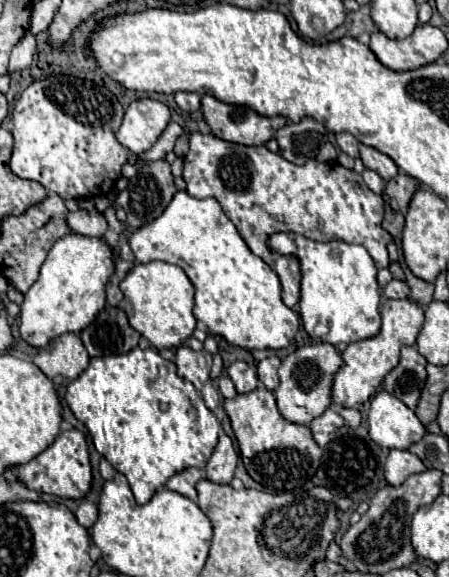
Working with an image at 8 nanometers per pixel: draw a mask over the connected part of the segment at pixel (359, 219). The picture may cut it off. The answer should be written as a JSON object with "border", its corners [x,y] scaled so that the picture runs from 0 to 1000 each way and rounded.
{"border":[[[430,231],[421,262],[412,265],[408,310],[425,341],[479,341],[488,348],[555,432],[617,473],[626,487],[626,518],[644,536],[666,522],[668,461],[659,447],[621,442],[595,428],[595,414],[608,404],[639,400],[702,418],[764,414],[773,421],[795,421],[822,435],[844,466],[866,463],[862,425],[875,411],[862,400],[853,407],[853,345],[808,317],[804,303],[759,289],[751,279],[728,286],[693,276],[684,286],[661,289],[630,279],[621,265],[604,265],[590,251],[546,255],[506,248],[470,231]]]}

